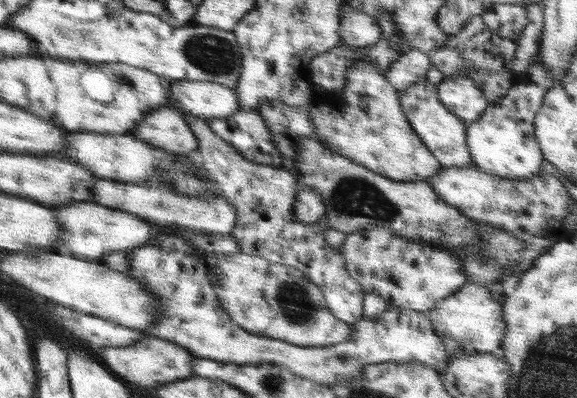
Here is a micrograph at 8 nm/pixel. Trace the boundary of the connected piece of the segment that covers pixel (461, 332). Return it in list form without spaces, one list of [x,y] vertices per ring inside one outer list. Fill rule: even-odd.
[[[466,283],[455,294],[439,301],[433,310],[426,312],[426,316],[431,322],[433,332],[439,338],[447,335],[475,351],[493,353],[501,357],[501,340],[506,332],[506,322],[501,317],[501,310],[506,297],[505,295],[502,301],[497,301],[491,294],[491,286]]]

